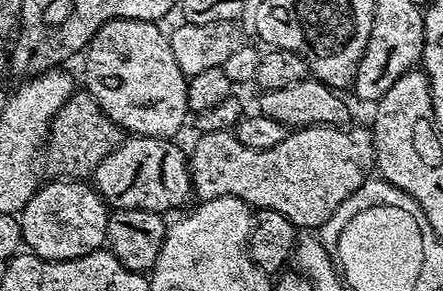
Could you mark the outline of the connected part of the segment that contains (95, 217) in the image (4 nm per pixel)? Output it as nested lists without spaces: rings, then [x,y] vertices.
[[[51,183],[48,187],[43,186],[36,190],[35,194],[31,196],[31,200],[24,205],[23,210],[18,212],[17,218],[19,221],[19,233],[22,242],[25,244],[26,250],[30,254],[35,255],[39,259],[76,259],[77,257],[85,257],[89,253],[100,250],[107,243],[107,221],[109,218],[109,208],[106,203],[99,197],[99,192],[87,187],[83,183]]]

